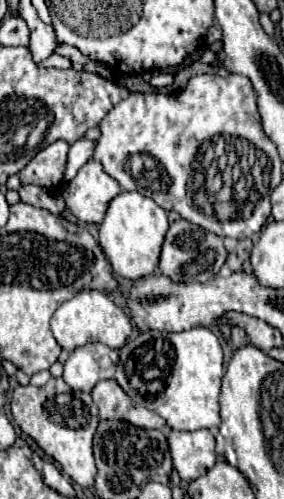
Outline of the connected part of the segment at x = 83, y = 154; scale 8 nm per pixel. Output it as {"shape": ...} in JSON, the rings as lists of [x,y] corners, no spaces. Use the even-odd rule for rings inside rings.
{"shape":[[[80,139],[80,141],[70,145],[68,167],[66,167],[66,173],[64,173],[64,179],[66,179],[64,187],[68,185],[68,181],[72,181],[72,177],[78,173],[78,169],[92,159],[94,149],[96,149],[96,141],[88,141],[88,139]]]}

